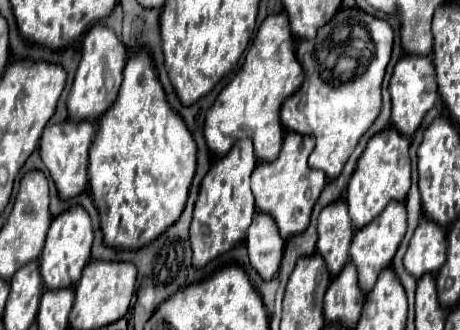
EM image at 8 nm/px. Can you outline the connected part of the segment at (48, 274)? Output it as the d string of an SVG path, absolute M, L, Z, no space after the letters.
M70 206L66 212L52 220L52 226L46 236L46 246L40 256L40 274L46 288L74 288L82 276L84 266L90 260L94 230L88 212L82 206Z

